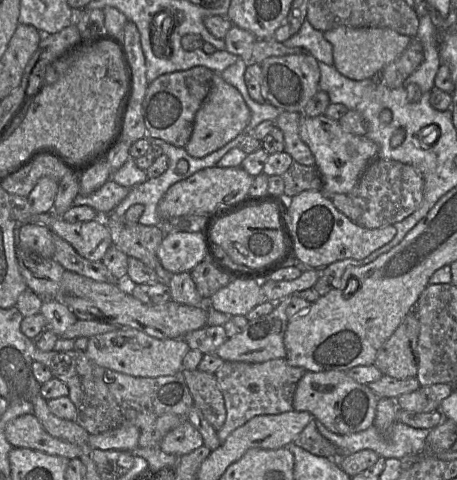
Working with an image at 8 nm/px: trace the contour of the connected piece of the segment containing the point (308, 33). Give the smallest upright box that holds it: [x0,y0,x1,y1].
[283,19,333,66]

